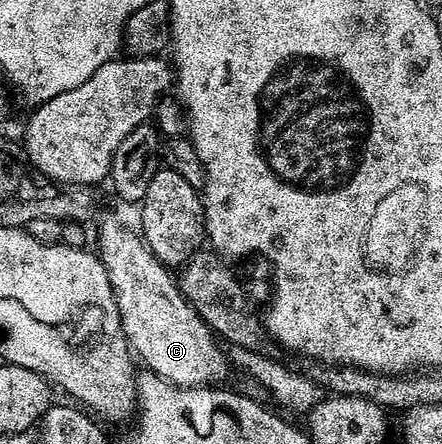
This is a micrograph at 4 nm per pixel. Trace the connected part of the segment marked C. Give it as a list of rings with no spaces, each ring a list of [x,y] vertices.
[[[102,219],[98,223],[96,254],[114,290],[126,342],[131,352],[146,362],[145,370],[154,371],[177,387],[221,384],[226,375],[226,355],[218,348],[219,340],[192,310],[175,276],[173,279],[173,274],[149,251],[141,234],[118,219]]]

